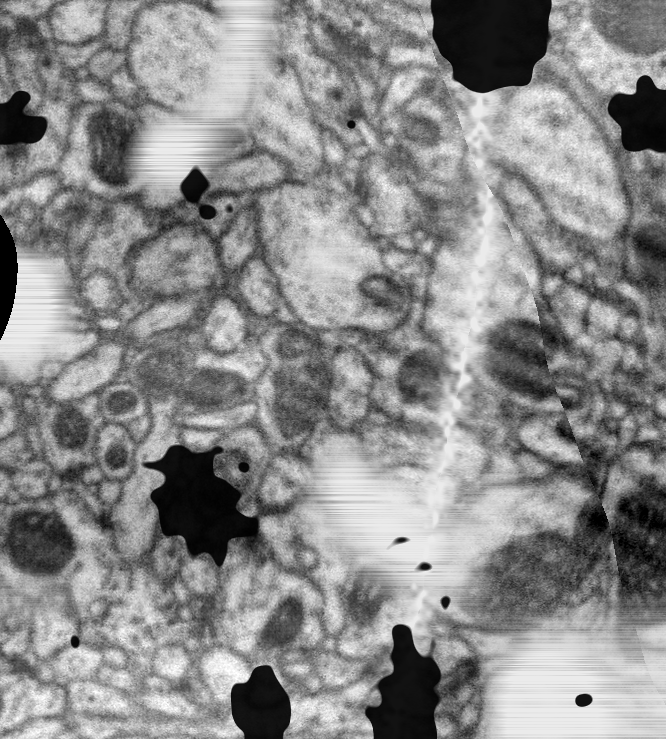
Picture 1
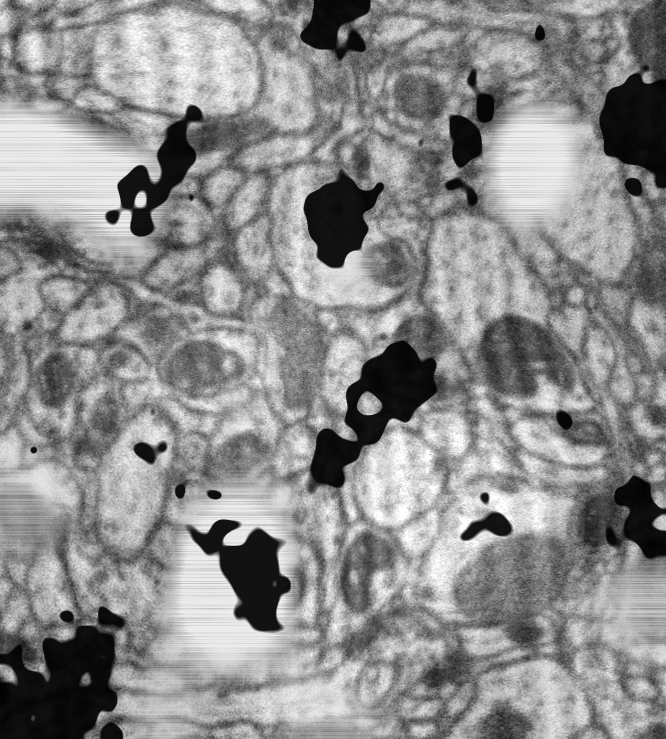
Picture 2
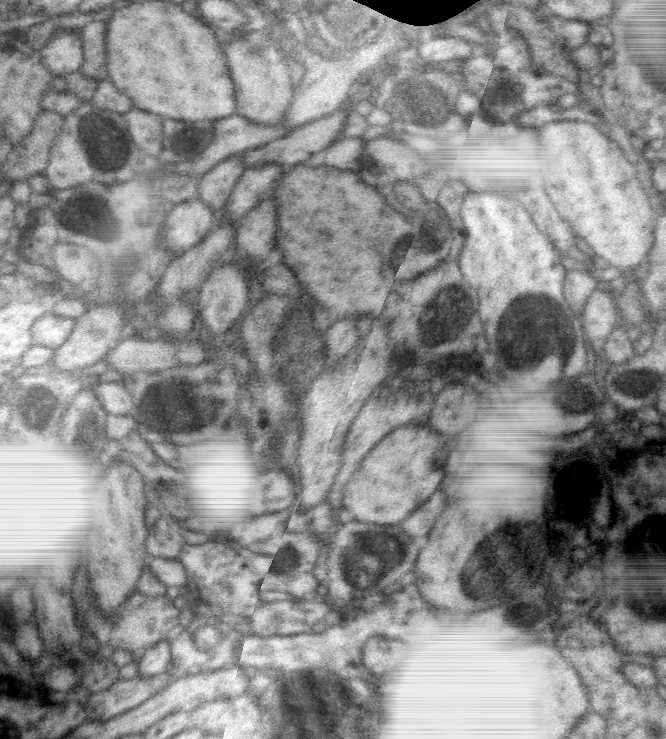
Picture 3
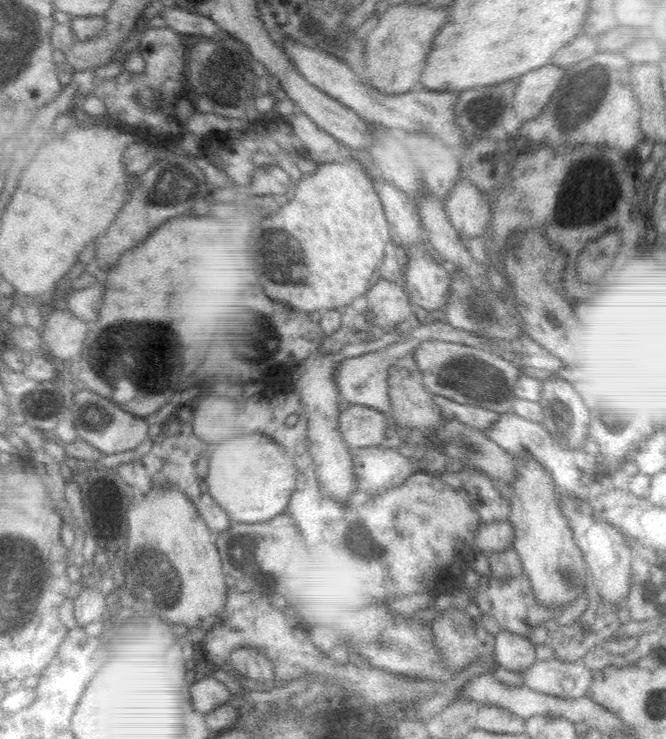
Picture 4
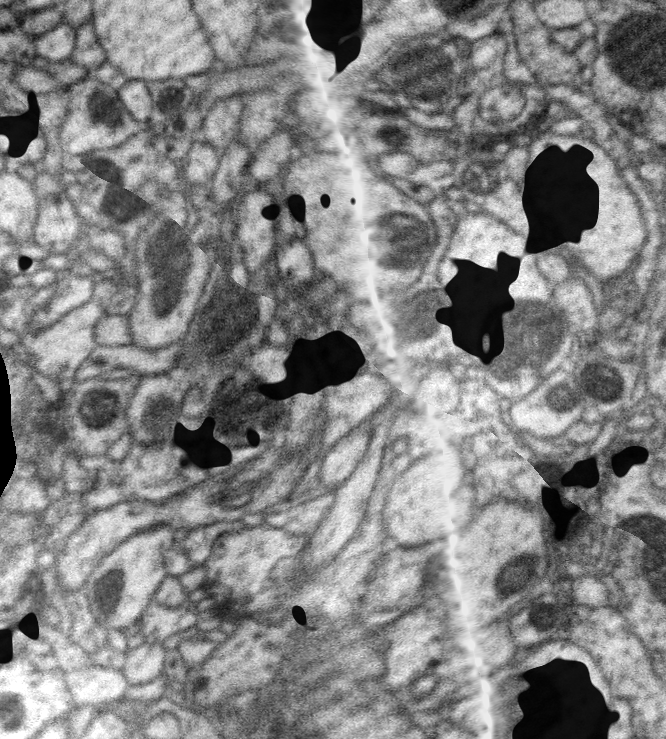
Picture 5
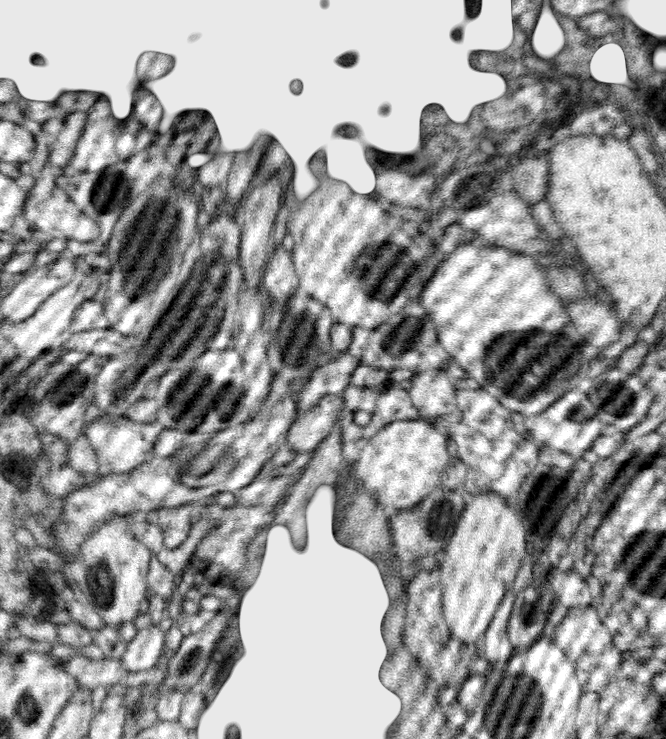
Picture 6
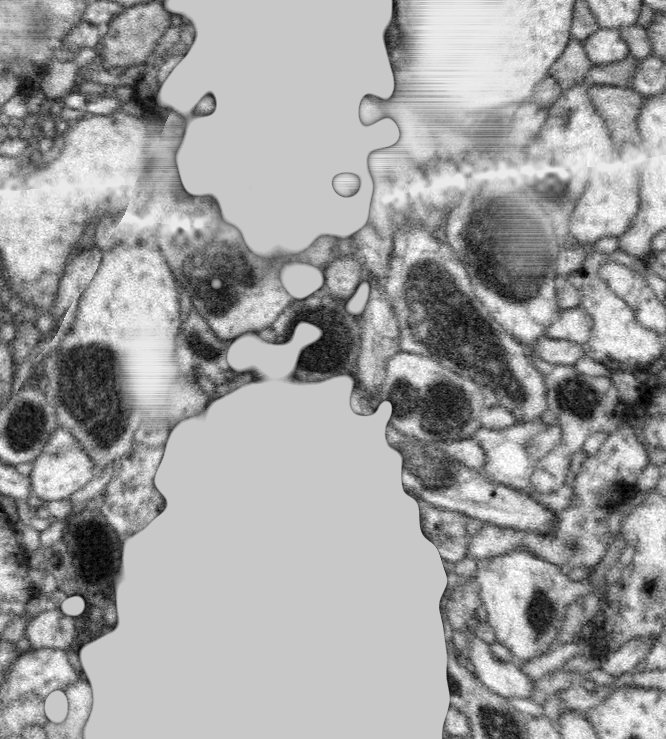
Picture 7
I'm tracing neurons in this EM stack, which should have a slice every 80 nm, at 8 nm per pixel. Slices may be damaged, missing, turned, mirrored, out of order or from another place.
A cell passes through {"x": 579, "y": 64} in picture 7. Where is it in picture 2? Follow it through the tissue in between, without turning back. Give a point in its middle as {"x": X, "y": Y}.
{"x": 75, "y": 39}

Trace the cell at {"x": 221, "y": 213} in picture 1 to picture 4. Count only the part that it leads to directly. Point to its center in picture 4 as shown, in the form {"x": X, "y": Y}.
{"x": 437, "y": 166}

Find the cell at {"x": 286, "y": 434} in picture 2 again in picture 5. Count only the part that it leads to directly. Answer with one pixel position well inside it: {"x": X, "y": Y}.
{"x": 343, "y": 457}

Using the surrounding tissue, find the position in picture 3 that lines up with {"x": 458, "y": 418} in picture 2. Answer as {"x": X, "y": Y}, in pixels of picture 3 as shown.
{"x": 469, "y": 397}

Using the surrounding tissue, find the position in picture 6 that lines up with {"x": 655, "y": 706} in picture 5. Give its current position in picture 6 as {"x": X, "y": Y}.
{"x": 617, "y": 705}

